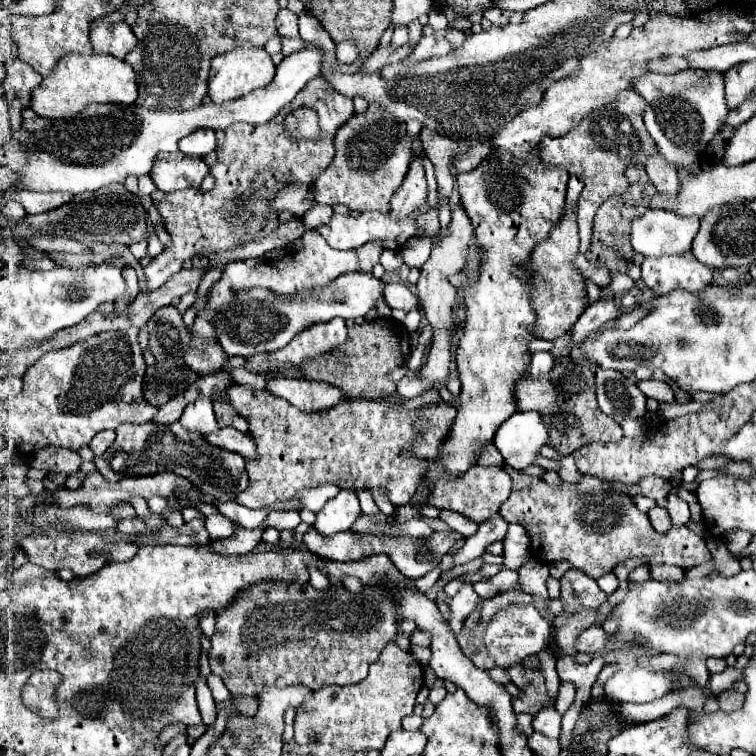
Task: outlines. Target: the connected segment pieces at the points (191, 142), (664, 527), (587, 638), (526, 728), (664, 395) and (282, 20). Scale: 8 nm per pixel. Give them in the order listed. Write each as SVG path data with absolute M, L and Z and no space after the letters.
M200 128L200 130L194 130L192 134L184 136L180 140L180 150L184 154L190 154L190 156L200 156L204 158L206 154L210 154L212 150L216 148L216 138L214 138L214 132L210 128Z
M654 506L650 512L648 512L648 518L650 518L650 524L656 532L668 532L670 530L670 516L666 512L666 508L660 508L660 506Z
M590 626L578 636L576 650L598 654L598 652L604 652L608 648L608 644L610 644L610 634L606 634L602 626Z
M516 714L516 732L518 734L532 734L532 716L530 714Z
M648 380L648 382L638 382L638 388L646 394L646 396L654 396L654 398L662 398L662 402L674 402L674 392L666 382L656 382L656 380Z
M280 10L276 18L276 26L278 26L280 36L288 36L288 38L298 36L298 16L290 10Z

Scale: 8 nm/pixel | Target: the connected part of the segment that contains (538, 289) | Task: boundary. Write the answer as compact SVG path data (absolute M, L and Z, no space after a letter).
M566 206L564 218L560 224L552 230L550 238L540 242L532 250L532 258L528 264L528 270L532 270L532 304L538 314L534 336L536 338L546 338L546 340L556 340L568 328L574 326L578 316L584 312L588 304L588 294L586 294L586 284L580 274L580 270L574 266L574 256L578 254L578 226L576 226L576 212Z

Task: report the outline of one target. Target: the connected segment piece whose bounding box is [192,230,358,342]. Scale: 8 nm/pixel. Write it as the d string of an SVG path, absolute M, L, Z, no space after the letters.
M310 230L302 238L302 250L298 250L298 252L294 252L290 256L284 256L282 260L270 260L270 262L264 262L264 264L255 267L249 267L243 261L232 262L226 265L222 278L212 286L212 290L208 294L208 302L204 306L204 314L198 316L196 322L192 324L192 332L194 332L194 336L200 342L206 342L206 340L218 342L216 328L210 322L210 312L228 308L233 301L233 295L244 290L244 288L260 286L260 288L272 290L274 294L294 298L300 292L322 288L322 286L330 284L334 278L338 278L340 274L352 272L356 268L358 268L358 254L356 254L356 250L334 250L334 248L328 246L328 242L316 230Z

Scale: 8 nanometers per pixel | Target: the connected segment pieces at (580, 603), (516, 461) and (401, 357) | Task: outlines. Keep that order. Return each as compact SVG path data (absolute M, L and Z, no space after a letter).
M570 568L560 578L560 600L564 602L564 610L580 612L580 610L596 610L606 602L606 594L598 588L596 580L584 574L582 570Z
M516 412L496 432L494 446L506 464L516 470L532 466L540 456L540 448L548 442L548 430L538 412Z
M376 318L360 326L354 324L352 328L348 328L348 340L342 346L318 356L316 360L304 362L300 370L308 380L338 386L346 398L374 400L394 392L394 384L388 380L388 374L396 366L406 364L408 358L410 358L410 338L404 324L396 322L394 318Z

